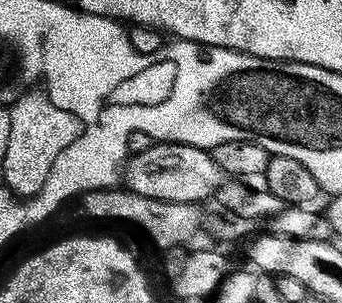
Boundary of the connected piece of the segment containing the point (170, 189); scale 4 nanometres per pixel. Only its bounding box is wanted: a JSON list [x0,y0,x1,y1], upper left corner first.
[124,143,224,203]

